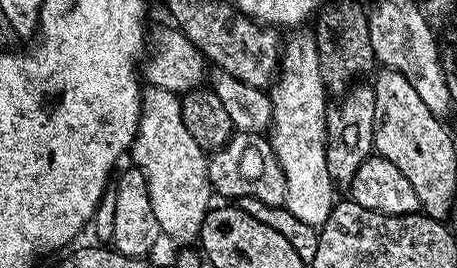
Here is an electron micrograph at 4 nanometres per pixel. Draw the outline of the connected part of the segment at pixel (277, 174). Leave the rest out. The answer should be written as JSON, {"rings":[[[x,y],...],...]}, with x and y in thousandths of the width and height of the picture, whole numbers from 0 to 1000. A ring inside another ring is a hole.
{"rings":[[[510,496],[488,549],[462,563],[455,593],[457,687],[490,746],[547,735],[586,769],[619,772],[626,746],[626,657],[593,526],[575,496]]]}

